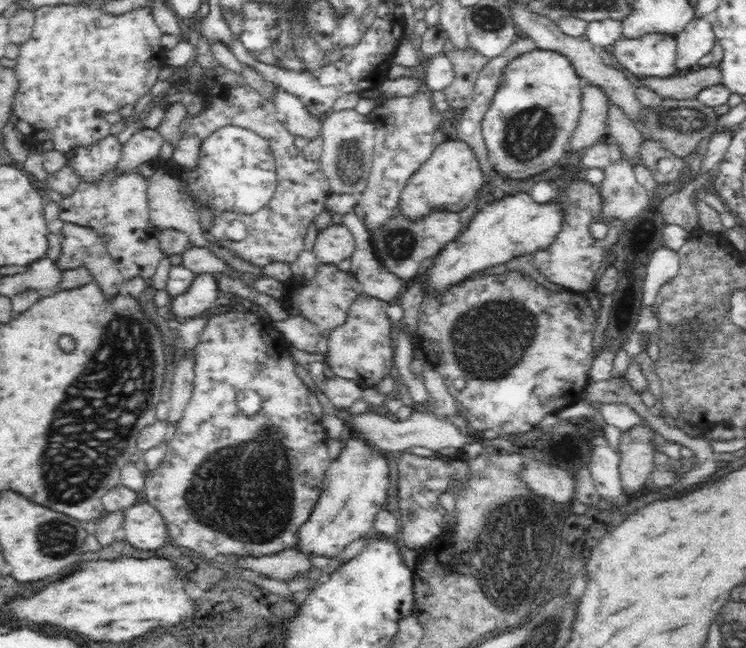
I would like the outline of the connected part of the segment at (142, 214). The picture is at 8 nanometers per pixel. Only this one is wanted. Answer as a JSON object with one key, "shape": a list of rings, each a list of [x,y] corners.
{"shape":[[[114,168],[106,169],[99,177],[83,179],[78,188],[59,202],[59,217],[64,222],[81,224],[93,228],[104,238],[110,256],[116,262],[118,270],[127,279],[132,275],[142,275],[144,278],[152,278],[158,263],[164,258],[163,252],[158,245],[157,234],[159,229],[149,217],[148,188],[150,177],[142,172],[142,168]]]}

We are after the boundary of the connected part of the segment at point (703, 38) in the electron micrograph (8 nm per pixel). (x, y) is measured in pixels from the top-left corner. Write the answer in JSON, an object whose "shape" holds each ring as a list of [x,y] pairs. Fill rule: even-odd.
{"shape":[[[697,17],[682,32],[673,36],[675,42],[675,72],[690,70],[698,60],[708,54],[715,44],[712,21]]]}

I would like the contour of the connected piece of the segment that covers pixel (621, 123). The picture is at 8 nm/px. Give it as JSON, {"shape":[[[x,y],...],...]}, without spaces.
{"shape":[[[611,106],[607,120],[607,139],[617,143],[623,152],[631,154],[637,158],[634,166],[644,166],[644,160],[641,160],[640,148],[646,139],[646,134],[636,126],[624,113],[618,108]]]}

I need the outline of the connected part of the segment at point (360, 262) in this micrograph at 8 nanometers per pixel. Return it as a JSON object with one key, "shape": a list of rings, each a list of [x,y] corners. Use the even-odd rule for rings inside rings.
{"shape":[[[354,213],[344,214],[342,224],[354,233],[356,239],[356,248],[350,258],[350,273],[362,283],[363,292],[383,301],[400,297],[405,279],[391,273],[384,266],[365,224]]]}

